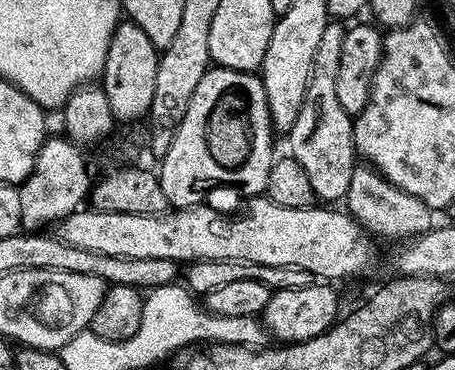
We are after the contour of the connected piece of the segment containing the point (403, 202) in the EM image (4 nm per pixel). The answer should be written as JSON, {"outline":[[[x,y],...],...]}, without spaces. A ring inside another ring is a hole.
{"outline":[[[372,165],[354,166],[351,173],[351,185],[347,185],[343,203],[348,214],[352,215],[370,236],[376,237],[378,240],[381,238],[408,241],[413,236],[430,230],[435,223],[434,212],[427,204],[419,201],[419,197],[411,197],[411,193],[407,193],[396,187],[391,181],[387,181]]]}

